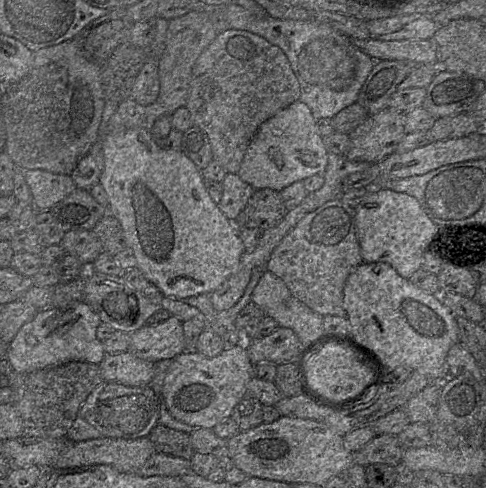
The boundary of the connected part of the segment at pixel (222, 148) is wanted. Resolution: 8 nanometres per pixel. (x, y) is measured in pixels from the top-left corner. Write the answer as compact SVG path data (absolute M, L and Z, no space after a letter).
M229 29L220 32L198 57L192 70L192 80L190 84L187 104L185 107L187 107L190 112L193 126L200 128L207 135L212 147L213 160L222 166L227 173L237 174L245 152L260 125L273 117L278 111L288 107L290 104L296 101L299 101L299 99L300 85L285 53L277 46L270 44L261 36L244 30Z

